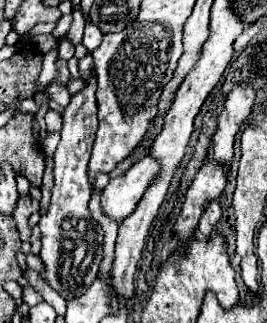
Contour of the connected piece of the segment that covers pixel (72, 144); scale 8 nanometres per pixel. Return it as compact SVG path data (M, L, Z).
M91 72L91 76L85 80L83 88L71 96L71 104L63 110L63 130L61 139L55 150L55 186L51 192L51 206L45 216L39 220L41 228L41 260L47 264L47 276L45 280L65 298L71 300L75 296L81 296L87 292L87 288L93 284L97 278L97 268L103 258L103 228L91 218L87 202L91 198L91 184L87 180L87 164L91 158L92 147L97 132L97 100L95 100L95 90L97 90L97 76Z

